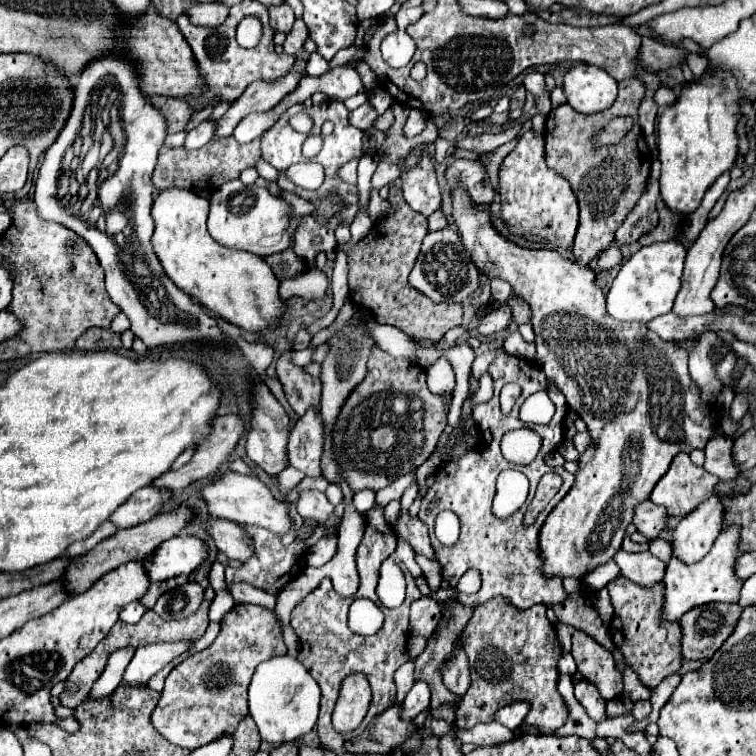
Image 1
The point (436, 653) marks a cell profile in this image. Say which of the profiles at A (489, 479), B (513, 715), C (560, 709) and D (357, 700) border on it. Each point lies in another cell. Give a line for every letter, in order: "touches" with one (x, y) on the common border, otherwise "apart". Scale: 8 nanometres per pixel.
A: touches (464, 601)
B: apart
C: touches (467, 623)
D: apart

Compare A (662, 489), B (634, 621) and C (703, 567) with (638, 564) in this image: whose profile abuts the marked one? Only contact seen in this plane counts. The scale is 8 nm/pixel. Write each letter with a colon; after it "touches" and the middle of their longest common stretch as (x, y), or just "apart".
A: apart
B: touches (638, 582)
C: touches (664, 573)

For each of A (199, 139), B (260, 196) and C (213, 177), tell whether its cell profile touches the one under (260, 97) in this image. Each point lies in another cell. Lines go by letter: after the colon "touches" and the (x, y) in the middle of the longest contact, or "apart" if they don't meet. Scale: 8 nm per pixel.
A: touches (213, 130)
B: apart
C: touches (221, 138)

